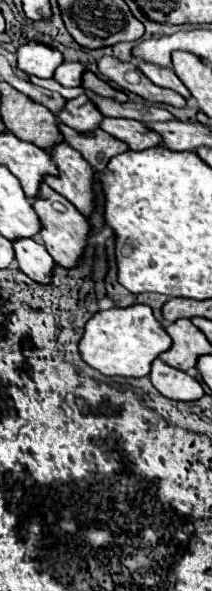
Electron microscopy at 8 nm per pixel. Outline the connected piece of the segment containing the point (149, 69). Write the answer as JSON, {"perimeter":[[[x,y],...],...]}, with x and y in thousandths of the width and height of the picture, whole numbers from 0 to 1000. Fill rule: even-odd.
{"perimeter":[[[675,103],[656,107],[656,117],[665,117],[665,124],[675,124],[703,137],[722,137],[731,144],[816,151],[816,154],[835,154],[844,161],[863,161],[873,168],[901,164],[901,157],[882,154],[882,147],[844,137],[844,130],[835,130],[807,117],[769,117],[769,113],[741,113],[741,110],[712,110],[712,107],[675,107]]]}

